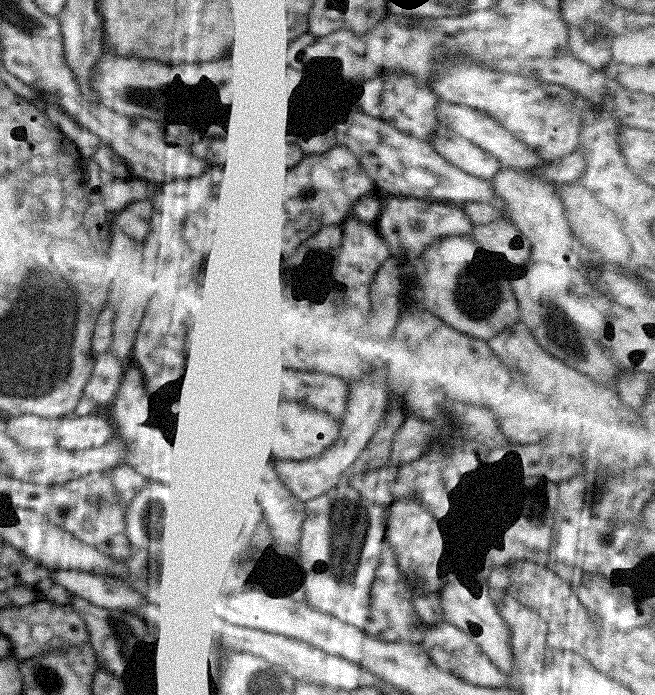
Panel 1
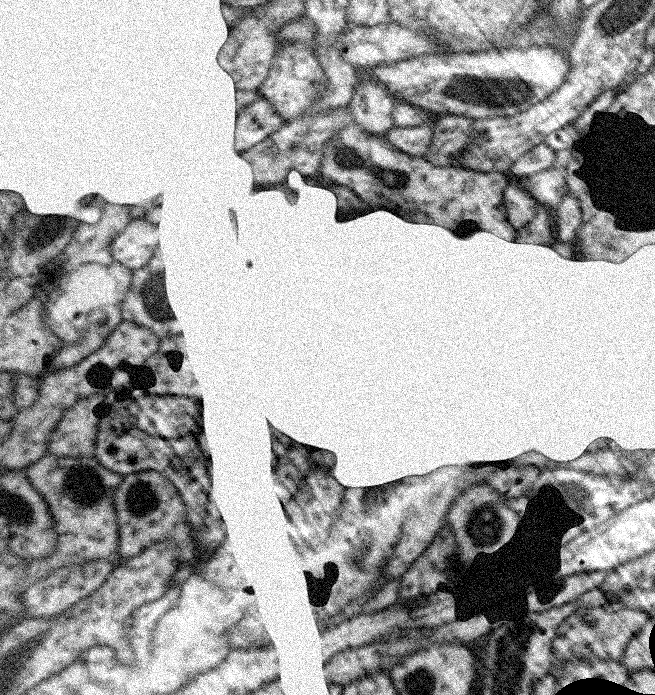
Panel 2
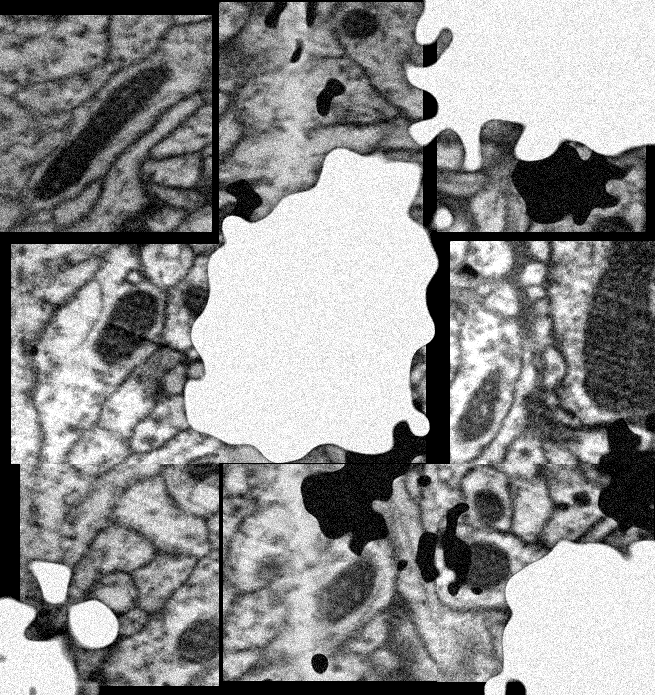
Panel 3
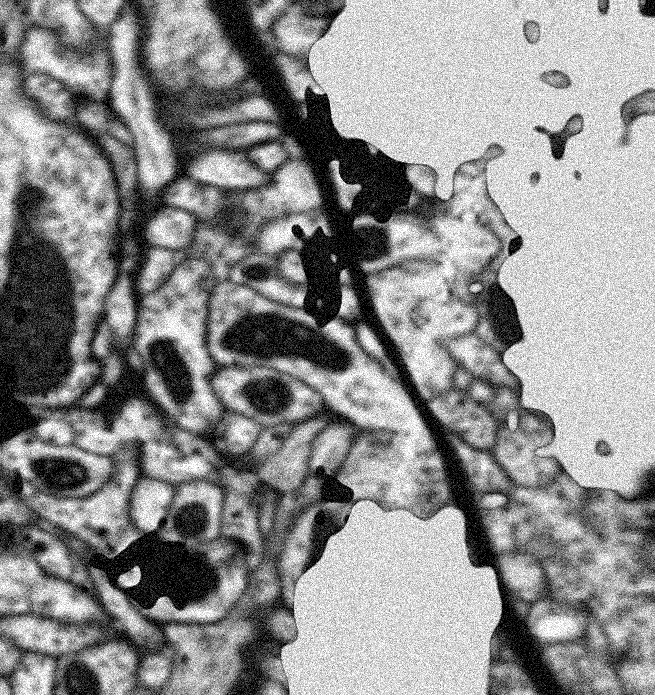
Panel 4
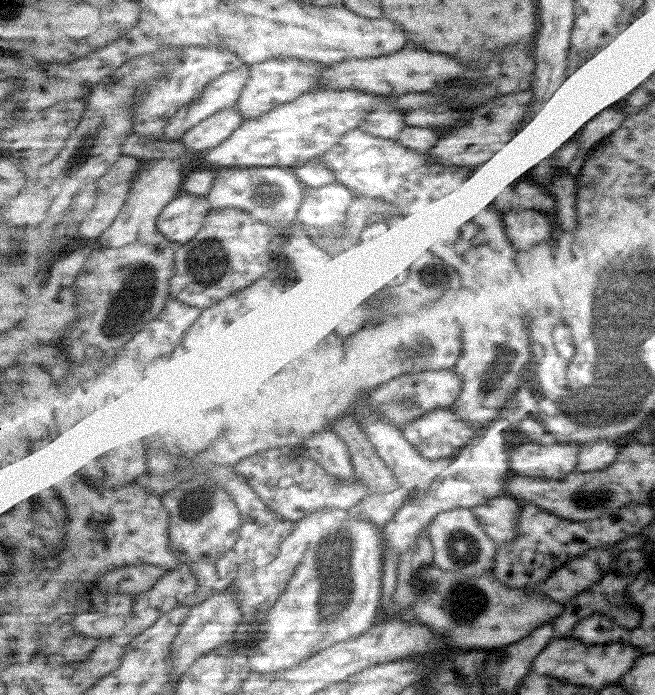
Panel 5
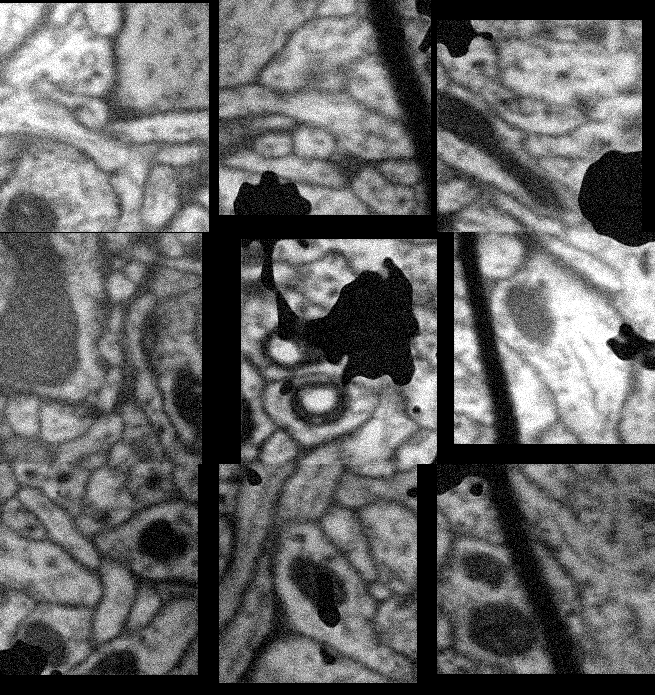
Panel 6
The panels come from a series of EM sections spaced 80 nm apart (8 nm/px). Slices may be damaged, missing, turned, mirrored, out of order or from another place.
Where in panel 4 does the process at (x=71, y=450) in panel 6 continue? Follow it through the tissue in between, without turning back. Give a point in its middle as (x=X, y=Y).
(x=103, y=519)

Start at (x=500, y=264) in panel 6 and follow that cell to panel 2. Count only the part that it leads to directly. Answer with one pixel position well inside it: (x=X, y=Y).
(x=133, y=246)

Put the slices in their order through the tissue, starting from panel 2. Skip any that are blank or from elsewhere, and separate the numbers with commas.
2, 1, 5, 4, 3, 6

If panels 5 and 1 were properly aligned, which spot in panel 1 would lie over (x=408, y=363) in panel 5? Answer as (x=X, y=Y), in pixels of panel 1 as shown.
(x=324, y=366)

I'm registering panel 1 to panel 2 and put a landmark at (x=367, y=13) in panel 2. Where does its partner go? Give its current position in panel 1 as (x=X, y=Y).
(x=323, y=24)

